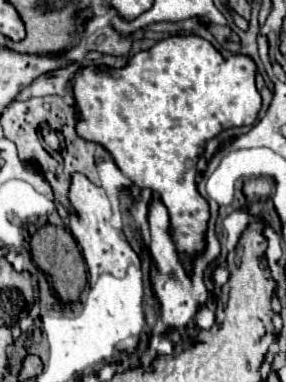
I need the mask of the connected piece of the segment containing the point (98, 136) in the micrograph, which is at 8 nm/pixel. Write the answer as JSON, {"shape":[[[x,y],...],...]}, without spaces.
{"shape":[[[178,34],[158,40],[150,50],[136,52],[126,66],[118,68],[116,76],[100,68],[86,66],[72,80],[74,106],[78,110],[78,134],[82,134],[82,138],[90,138],[90,142],[102,144],[124,176],[140,188],[150,188],[162,198],[170,212],[176,248],[182,254],[188,272],[190,258],[204,248],[204,232],[210,216],[208,202],[196,190],[196,158],[206,140],[226,128],[248,126],[256,120],[262,100],[254,76],[256,64],[248,56],[236,54],[224,58],[208,40],[194,34]]]}

